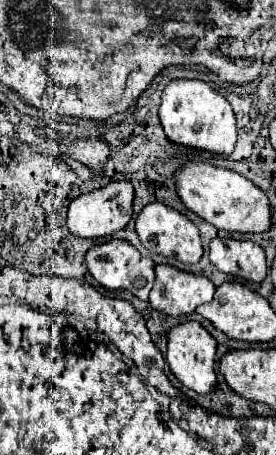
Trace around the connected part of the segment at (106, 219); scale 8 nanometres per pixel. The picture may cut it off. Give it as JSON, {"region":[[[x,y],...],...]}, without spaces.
{"region":[[[114,181],[106,185],[104,189],[96,189],[88,195],[80,195],[70,201],[68,205],[68,215],[66,215],[66,225],[68,231],[76,237],[82,239],[98,239],[98,237],[108,237],[128,225],[132,219],[132,199],[134,199],[134,189],[130,181]]]}

